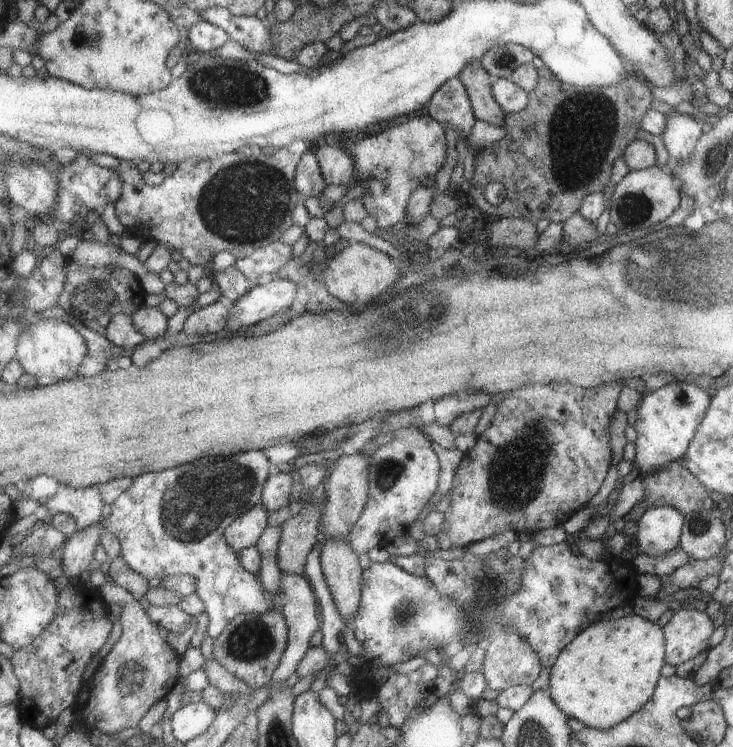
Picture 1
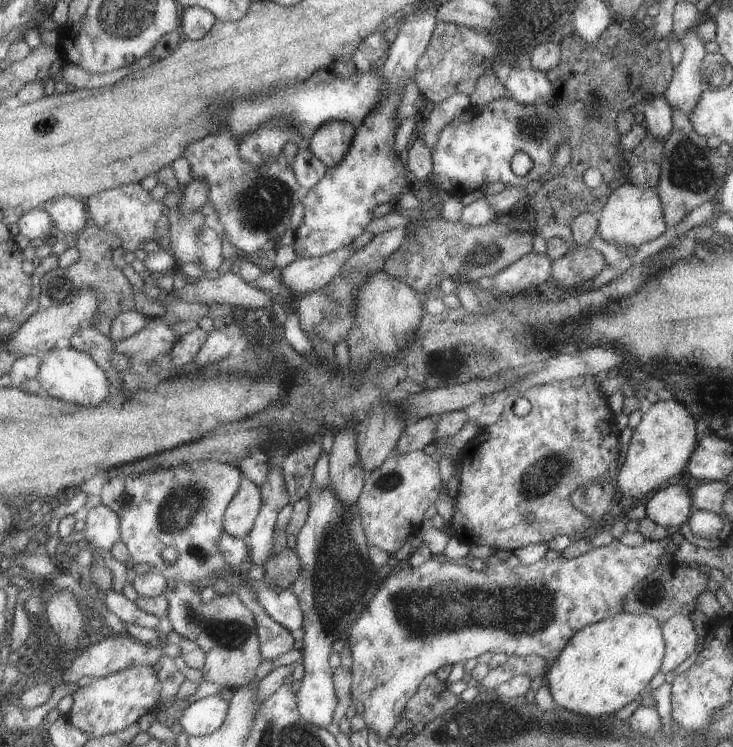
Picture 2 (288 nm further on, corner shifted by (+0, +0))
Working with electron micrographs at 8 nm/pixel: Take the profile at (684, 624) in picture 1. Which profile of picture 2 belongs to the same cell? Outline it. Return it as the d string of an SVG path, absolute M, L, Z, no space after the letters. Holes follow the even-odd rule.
M675 614L663 622L663 636L667 640L667 654L663 660L663 674L679 666L697 646L697 634L689 616Z

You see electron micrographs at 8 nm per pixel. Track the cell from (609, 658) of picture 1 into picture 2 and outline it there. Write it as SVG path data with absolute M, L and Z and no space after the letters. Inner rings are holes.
M621 612L619 616L613 616L613 618L607 618L603 622L583 628L583 632L579 632L571 640L571 644L567 646L563 656L549 666L549 674L545 676L545 682L551 688L559 708L577 712L585 718L601 718L601 716L613 716L625 704L633 702L633 698L641 690L645 690L645 686L649 686L647 682L657 674L657 670L661 670L659 662L663 662L661 648L663 648L663 640L665 640L665 638L661 638L661 634L663 634L663 630L659 630L659 624L653 616L629 614L629 612Z

